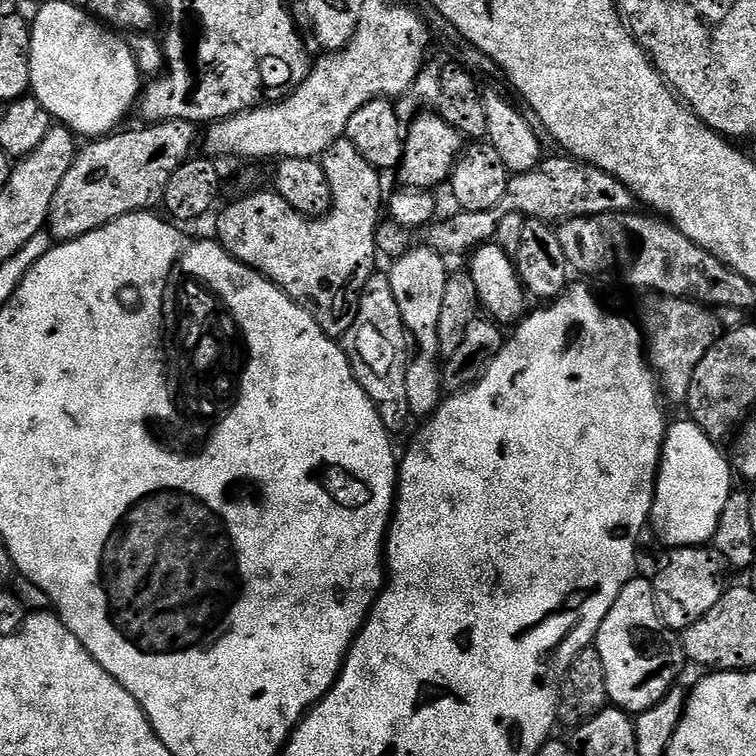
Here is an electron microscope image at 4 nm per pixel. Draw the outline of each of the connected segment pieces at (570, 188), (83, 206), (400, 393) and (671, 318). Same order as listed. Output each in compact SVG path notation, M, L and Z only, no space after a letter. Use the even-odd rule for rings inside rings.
M559 154L541 159L539 166L529 172L513 175L508 181L504 200L497 208L491 210L453 211L449 220L433 222L426 229L427 247L433 248L445 258L471 253L484 244L491 244L497 239L496 231L501 230L503 216L509 212L520 212L530 220L559 222L586 218L600 214L630 212L637 207L638 201L627 186L614 174L598 170L598 166L585 164L567 154Z
M164 120L160 124L140 127L144 128L132 128L129 132L117 130L85 143L88 144L85 148L83 145L70 170L66 170L66 178L62 178L62 183L54 194L54 202L50 202L46 228L51 232L53 241L77 240L123 216L155 209L155 204L157 207L163 201L170 174L193 155L192 147L195 144L197 147L198 128L188 120Z
M377 270L360 294L358 314L350 330L342 338L342 347L348 355L356 381L360 383L362 390L366 390L384 427L392 434L402 431L412 416L410 402L406 402L406 370L410 363L408 344L410 345L408 327L402 322L402 310L398 310L398 301L394 298L388 272Z
M660 296L648 308L642 319L646 337L646 359L658 377L660 391L669 401L683 405L688 399L690 378L698 370L698 362L706 358L706 350L720 339L722 327L711 307L678 296ZM669 396L669 397L668 397Z

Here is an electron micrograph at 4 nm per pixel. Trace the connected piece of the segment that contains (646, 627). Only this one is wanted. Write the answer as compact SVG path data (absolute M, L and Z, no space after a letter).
M634 578L618 594L614 606L610 606L610 614L602 618L602 626L596 631L594 647L602 658L602 670L606 670L606 690L608 699L615 707L624 709L629 714L639 714L650 710L650 706L658 706L666 694L677 687L680 675L684 672L686 657L684 642L677 633L664 625L652 589L651 579Z

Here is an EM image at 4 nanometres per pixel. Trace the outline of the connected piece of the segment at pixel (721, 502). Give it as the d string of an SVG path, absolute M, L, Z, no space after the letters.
M683 418L677 424L669 423L664 434L664 450L660 454L660 471L656 474L656 497L652 500L652 514L650 517L651 531L656 531L656 536L662 543L668 544L669 549L673 548L694 548L704 546L715 537L718 530L718 518L722 518L722 510L726 510L726 502L731 498L734 485L732 485L732 476L734 477L734 468L726 457L720 453L721 445L715 440L711 440L691 418Z

